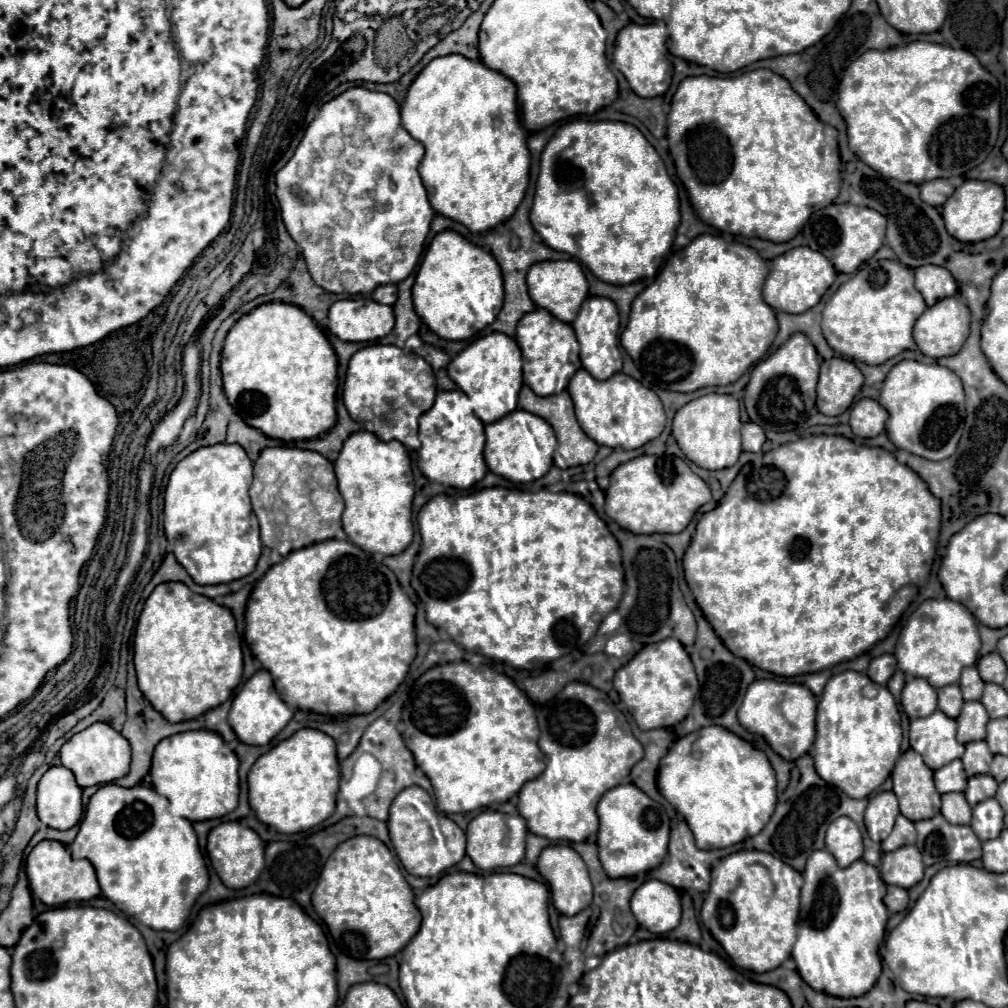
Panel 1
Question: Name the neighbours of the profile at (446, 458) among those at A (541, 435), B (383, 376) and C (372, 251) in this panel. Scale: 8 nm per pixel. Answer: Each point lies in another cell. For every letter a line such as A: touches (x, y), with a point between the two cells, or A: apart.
A: touches (483, 448)
B: touches (418, 421)
C: apart

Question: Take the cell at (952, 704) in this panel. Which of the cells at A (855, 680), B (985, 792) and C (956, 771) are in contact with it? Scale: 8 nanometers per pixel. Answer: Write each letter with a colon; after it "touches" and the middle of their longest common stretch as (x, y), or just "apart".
A: apart
B: apart
C: apart

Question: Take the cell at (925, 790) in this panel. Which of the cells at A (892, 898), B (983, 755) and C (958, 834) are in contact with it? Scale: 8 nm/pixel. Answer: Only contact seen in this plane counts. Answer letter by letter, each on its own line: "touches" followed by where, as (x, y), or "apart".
A: apart
B: apart
C: touches (927, 818)

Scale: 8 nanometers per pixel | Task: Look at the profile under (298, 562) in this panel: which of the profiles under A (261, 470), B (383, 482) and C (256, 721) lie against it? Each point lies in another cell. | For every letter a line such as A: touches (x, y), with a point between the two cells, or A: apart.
A: touches (307, 545)
B: touches (359, 547)
C: touches (275, 688)

